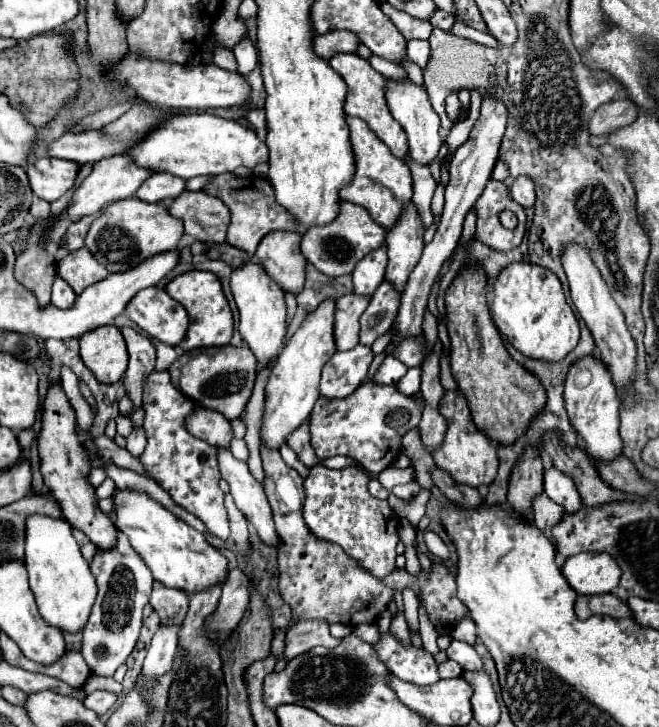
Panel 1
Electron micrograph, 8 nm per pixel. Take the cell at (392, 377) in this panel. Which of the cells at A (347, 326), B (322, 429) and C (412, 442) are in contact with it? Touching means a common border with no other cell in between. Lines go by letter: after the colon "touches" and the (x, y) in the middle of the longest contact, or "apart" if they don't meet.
A: apart
B: touches (382, 384)
C: apart

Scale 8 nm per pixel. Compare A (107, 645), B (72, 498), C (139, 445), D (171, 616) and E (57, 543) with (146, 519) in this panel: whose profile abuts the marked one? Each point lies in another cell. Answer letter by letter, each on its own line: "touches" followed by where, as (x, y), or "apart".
A: touches (138, 554)
B: touches (114, 525)
C: apart
D: touches (171, 587)
E: apart

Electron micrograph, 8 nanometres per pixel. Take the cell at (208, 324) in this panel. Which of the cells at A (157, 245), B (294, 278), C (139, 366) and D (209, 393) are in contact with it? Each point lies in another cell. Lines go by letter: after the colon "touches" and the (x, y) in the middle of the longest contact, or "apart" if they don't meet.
A: apart
B: apart
C: apart
D: touches (207, 347)

